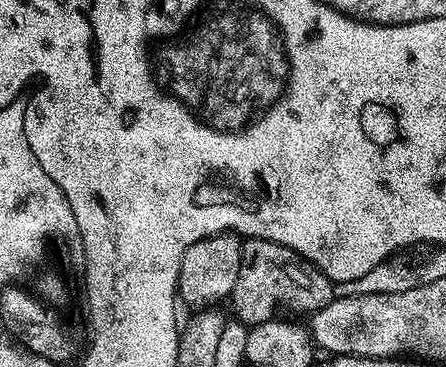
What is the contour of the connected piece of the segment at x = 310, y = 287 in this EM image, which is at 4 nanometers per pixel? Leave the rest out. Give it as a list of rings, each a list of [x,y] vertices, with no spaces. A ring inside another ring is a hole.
[[[252,237],[241,244],[240,271],[232,294],[232,313],[247,327],[271,320],[277,309],[291,309],[294,313],[309,315],[334,301],[334,282],[287,245],[265,241],[262,237]]]

